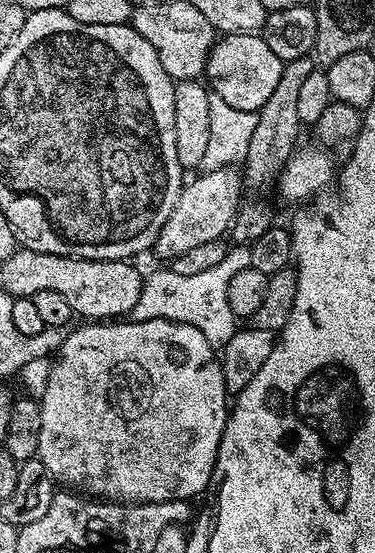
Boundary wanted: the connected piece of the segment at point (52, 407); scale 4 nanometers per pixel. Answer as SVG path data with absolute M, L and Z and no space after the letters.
M152 319L145 324L129 324L130 326L121 326L122 324L118 320L110 320L105 324L82 324L79 330L71 329L67 333L62 346L56 351L56 357L53 359L54 367L46 378L46 391L40 394L42 415L40 444L36 456L48 468L51 478L59 483L67 482L70 485L67 487L85 492L98 500L123 504L194 500L197 494L205 495L211 489L216 456L228 417L228 398L226 402L228 389L225 386L219 355L209 346L203 333L188 324L169 322L168 319Z

